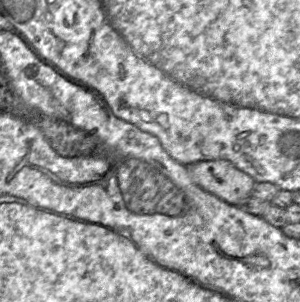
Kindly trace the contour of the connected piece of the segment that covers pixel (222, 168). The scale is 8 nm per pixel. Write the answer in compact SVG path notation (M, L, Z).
M205 160L185 166L200 187L229 204L252 197L254 179L228 161Z

